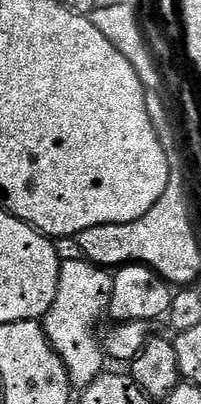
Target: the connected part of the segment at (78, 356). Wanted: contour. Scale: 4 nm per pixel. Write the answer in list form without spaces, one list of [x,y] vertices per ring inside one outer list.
[[[85,258],[60,264],[58,293],[54,297],[54,305],[50,305],[42,320],[42,326],[58,357],[66,365],[73,388],[89,387],[105,370],[106,356],[101,342],[92,334],[95,333],[100,318],[105,318],[111,292],[112,275],[105,268],[98,267]]]

